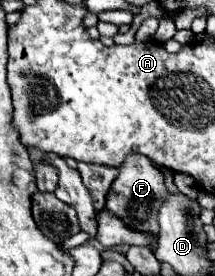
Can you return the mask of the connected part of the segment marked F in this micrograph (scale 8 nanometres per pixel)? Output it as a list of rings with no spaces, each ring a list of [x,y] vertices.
[[[131,153],[131,155],[127,155],[125,163],[119,167],[119,177],[113,181],[113,185],[109,189],[105,209],[109,213],[113,213],[115,217],[123,217],[125,225],[129,225],[131,229],[137,229],[137,231],[149,233],[149,235],[157,235],[159,233],[157,213],[161,209],[161,201],[165,201],[167,195],[169,195],[169,189],[165,187],[165,179],[151,165],[151,159],[145,155],[139,155],[139,153]]]

